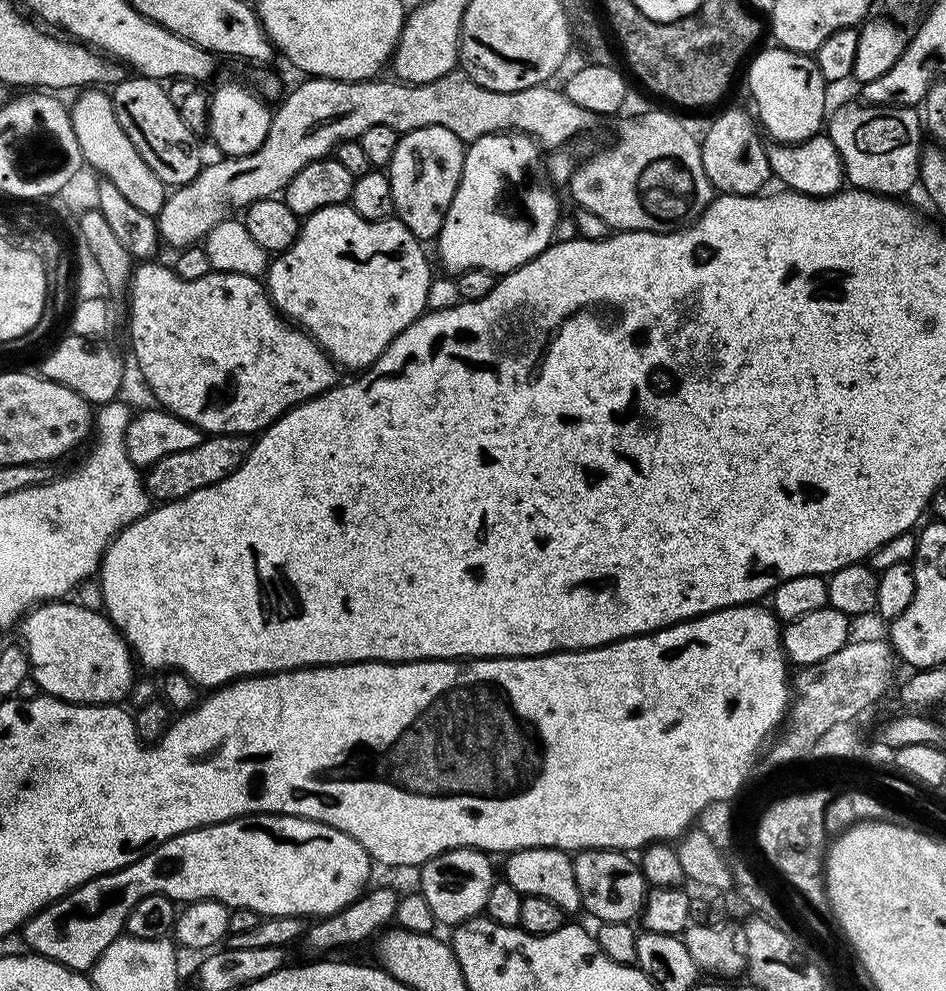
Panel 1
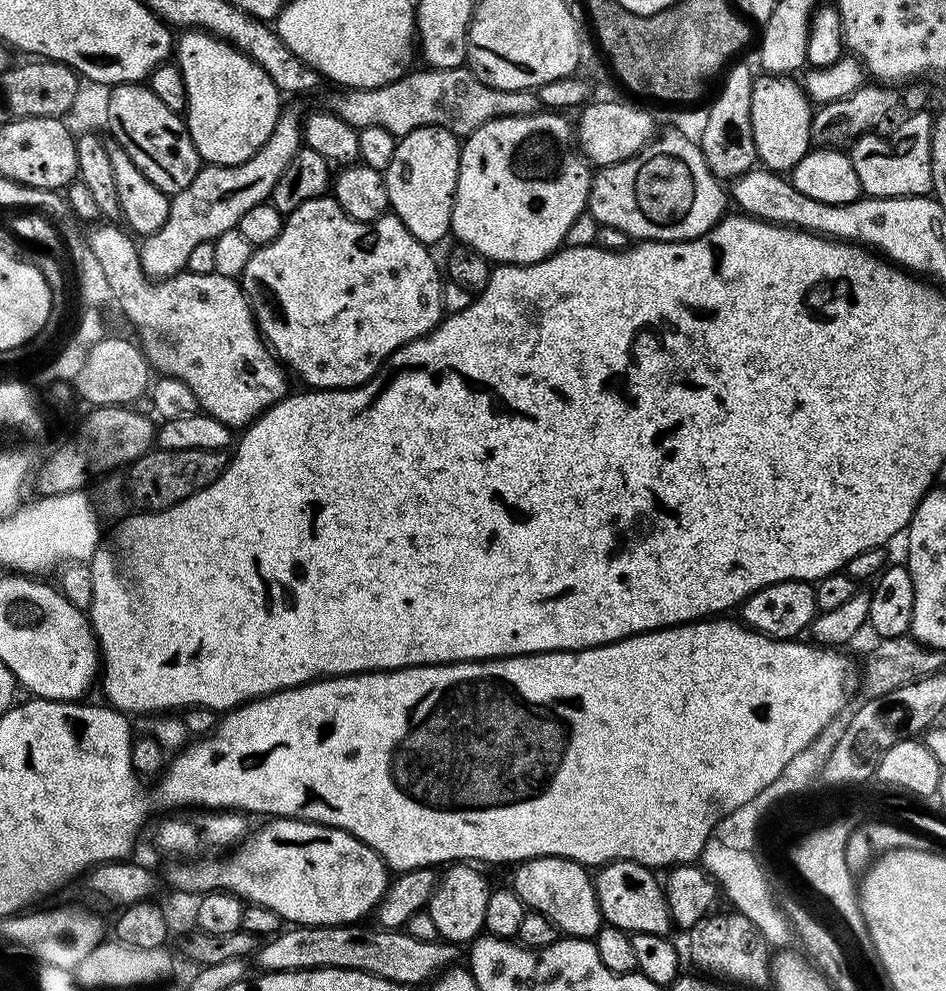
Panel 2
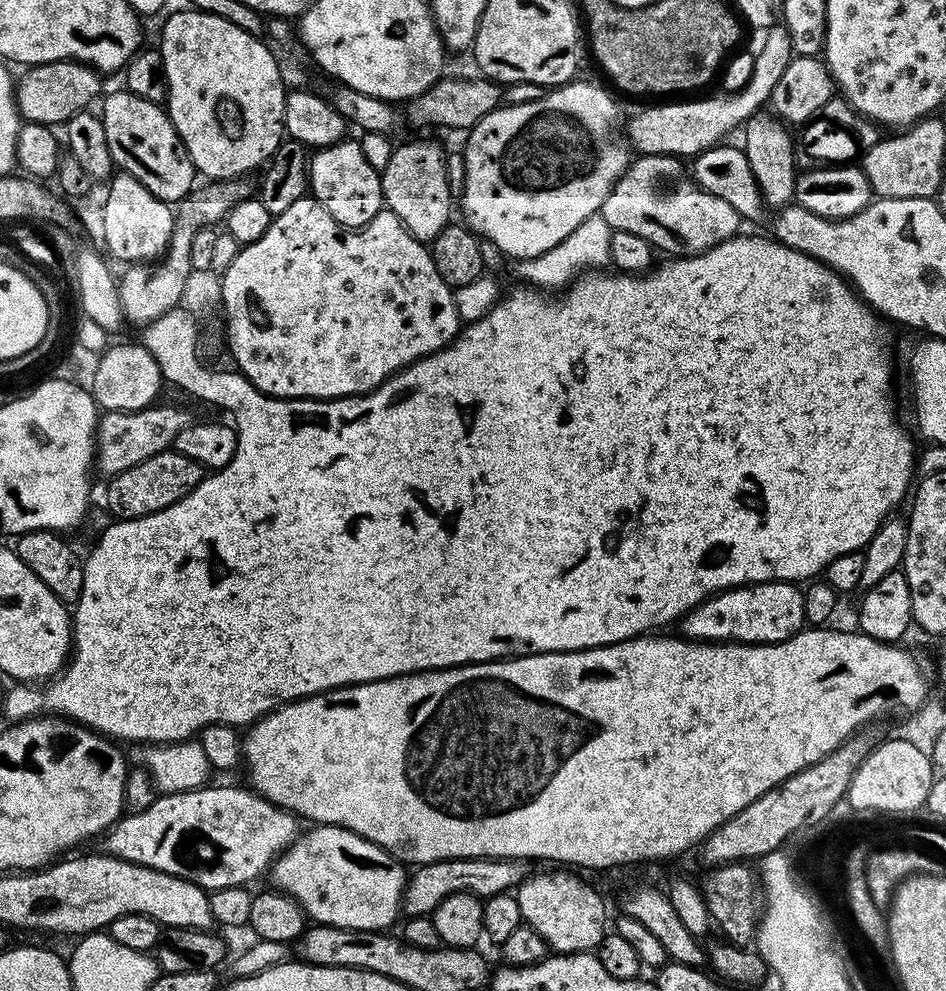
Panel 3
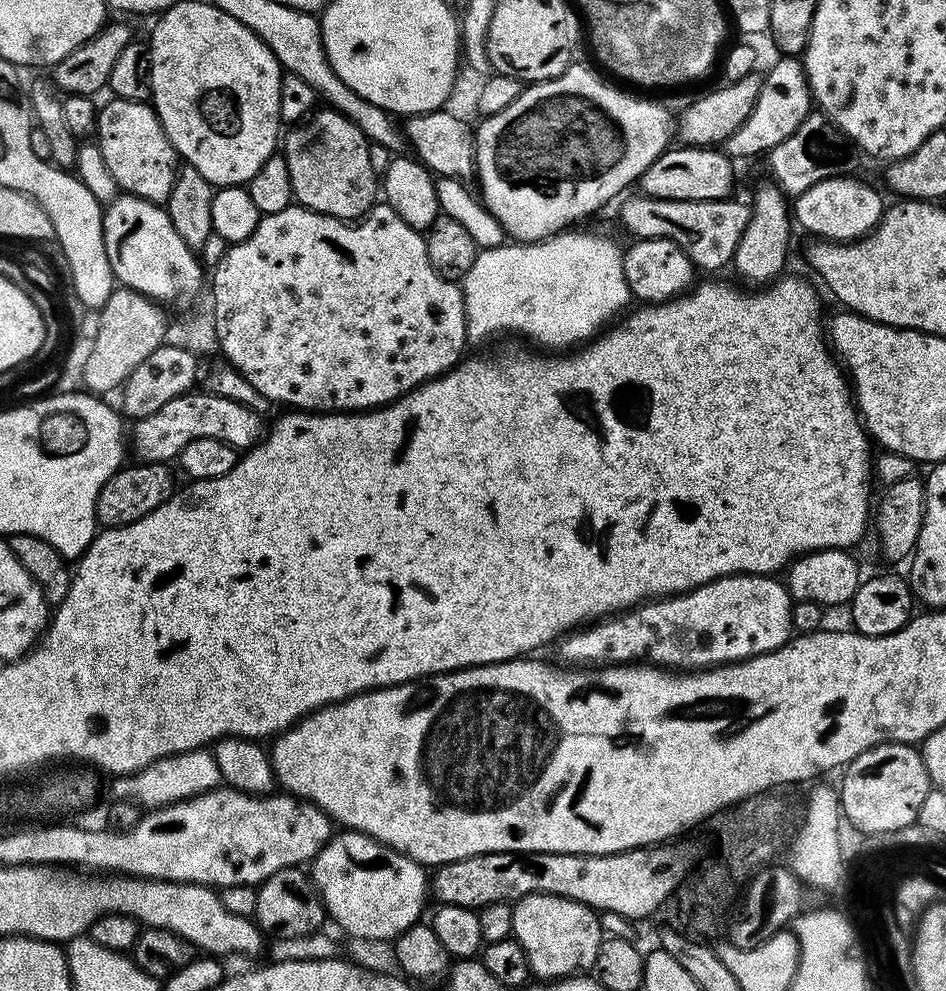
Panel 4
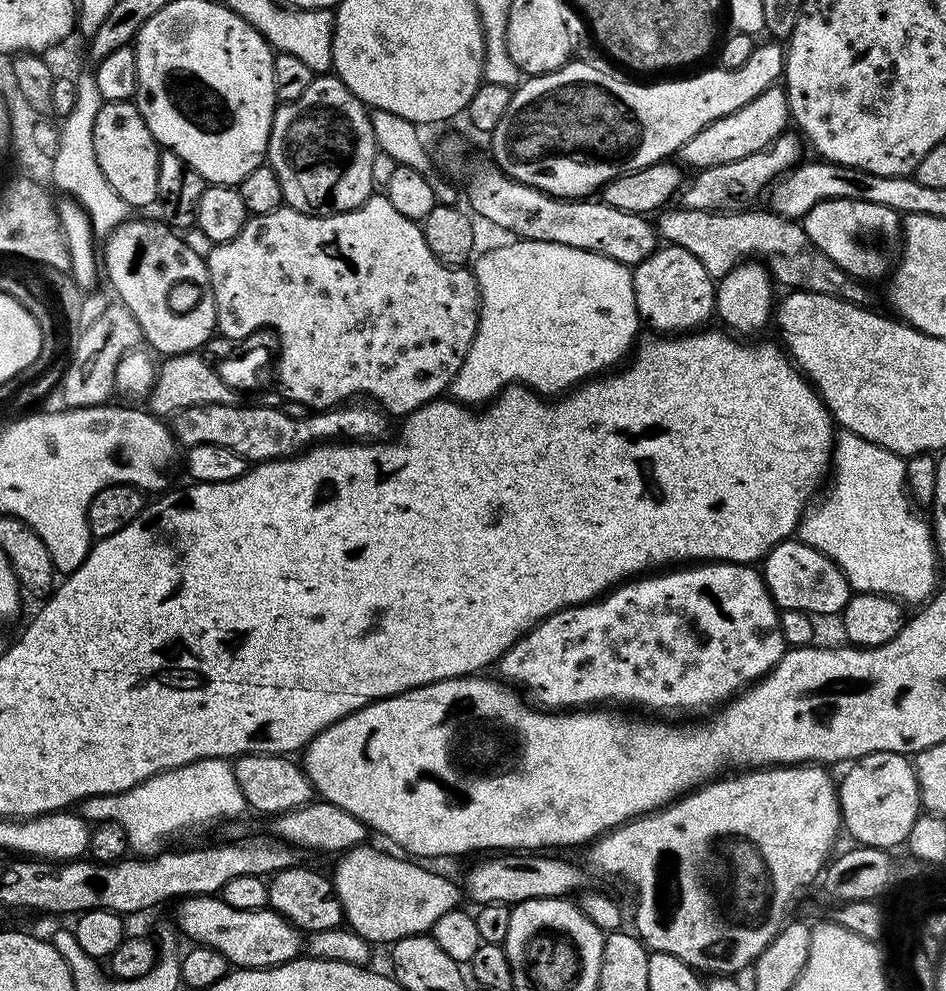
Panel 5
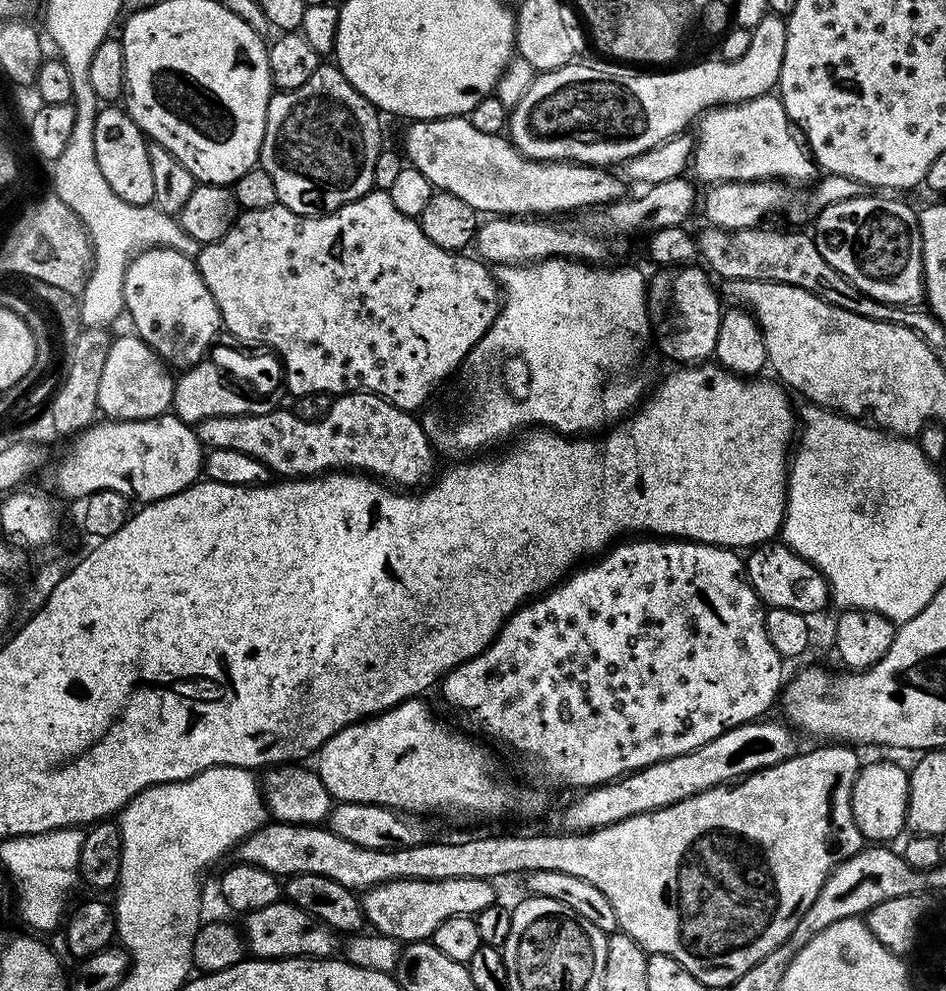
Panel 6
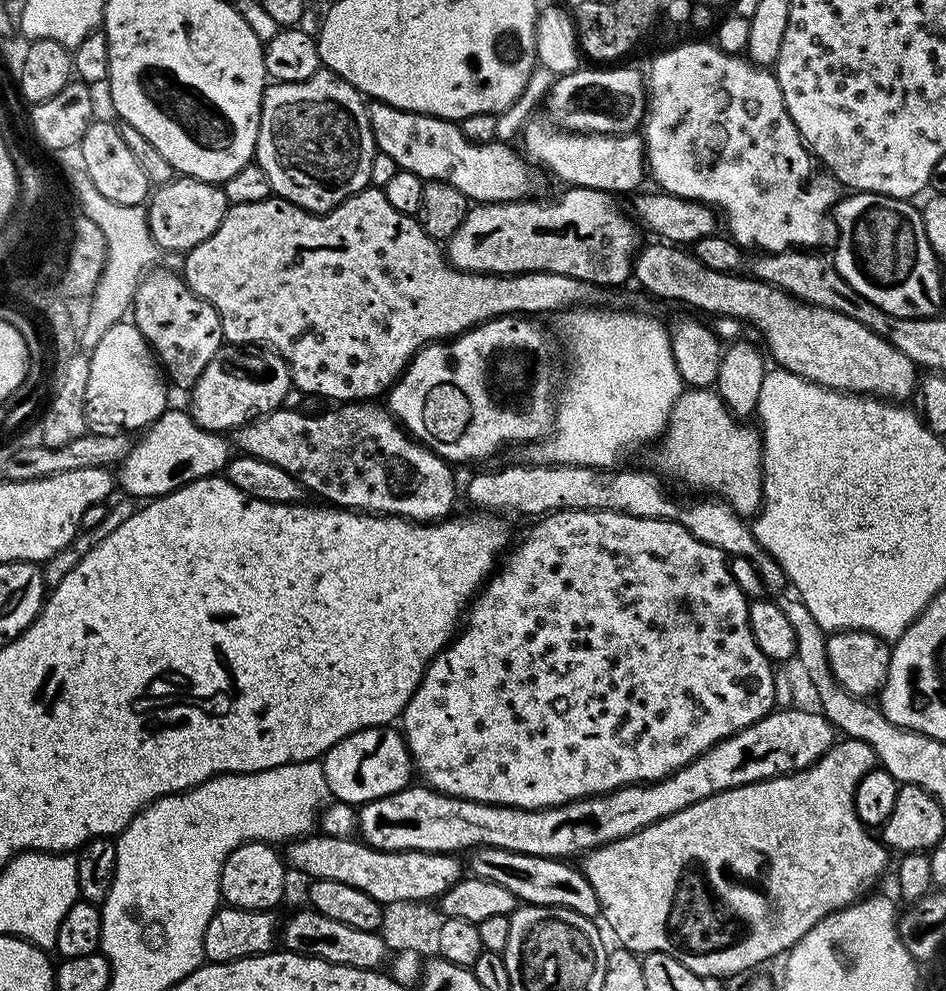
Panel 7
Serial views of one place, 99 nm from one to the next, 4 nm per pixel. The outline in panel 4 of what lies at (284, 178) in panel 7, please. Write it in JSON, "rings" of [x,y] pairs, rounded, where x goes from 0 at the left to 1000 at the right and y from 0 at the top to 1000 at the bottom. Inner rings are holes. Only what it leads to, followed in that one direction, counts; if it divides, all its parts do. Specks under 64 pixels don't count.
{"rings":[[[338,112],[305,128],[299,138],[298,156],[307,168],[309,196],[318,210],[375,224],[400,202],[400,180],[391,172],[391,142],[362,114]]]}

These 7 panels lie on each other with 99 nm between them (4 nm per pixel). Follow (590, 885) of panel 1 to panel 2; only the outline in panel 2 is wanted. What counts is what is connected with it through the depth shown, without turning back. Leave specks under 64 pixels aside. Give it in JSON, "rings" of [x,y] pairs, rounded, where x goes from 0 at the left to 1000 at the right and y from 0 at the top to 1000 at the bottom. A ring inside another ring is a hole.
{"rings":[[[650,868],[637,873],[629,881],[628,887],[632,914],[634,921],[638,923],[638,932],[656,936],[659,940],[665,942],[682,940],[692,945],[706,945],[711,939],[712,933],[699,889],[696,884],[693,888],[693,884],[695,881],[690,877],[669,868]]]}

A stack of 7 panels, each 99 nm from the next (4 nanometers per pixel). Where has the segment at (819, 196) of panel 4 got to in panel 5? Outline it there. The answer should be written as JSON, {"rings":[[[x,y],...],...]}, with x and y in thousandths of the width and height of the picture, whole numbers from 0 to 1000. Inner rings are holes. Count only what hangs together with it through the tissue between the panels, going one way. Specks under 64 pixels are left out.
{"rings":[[[870,202],[849,218],[848,225],[859,248],[910,285],[933,284],[949,265],[953,253],[953,218],[941,212],[941,208],[906,202]]]}

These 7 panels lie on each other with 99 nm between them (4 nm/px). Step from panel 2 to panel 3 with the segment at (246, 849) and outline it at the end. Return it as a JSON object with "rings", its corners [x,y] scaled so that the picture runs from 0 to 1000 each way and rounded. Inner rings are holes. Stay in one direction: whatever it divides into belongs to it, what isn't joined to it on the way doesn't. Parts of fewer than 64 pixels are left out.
{"rings":[[[351,831],[327,835],[300,861],[292,865],[285,877],[285,885],[295,899],[310,904],[321,917],[327,929],[335,932],[348,932],[354,936],[370,938],[387,938],[388,940],[405,940],[413,937],[414,931],[425,920],[429,876],[418,864],[413,864],[407,856],[383,846],[376,840],[365,836],[355,836]]]}

